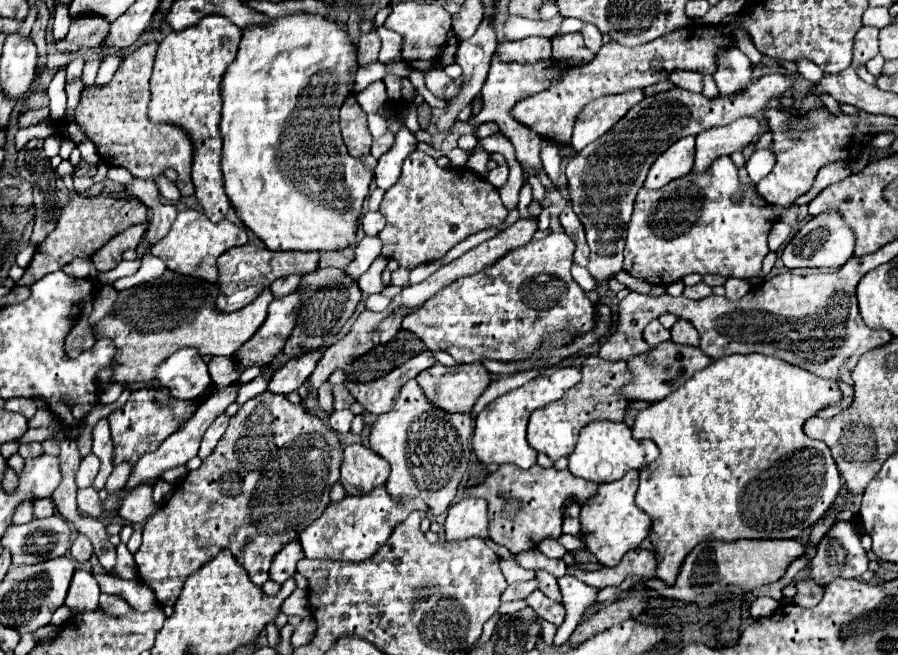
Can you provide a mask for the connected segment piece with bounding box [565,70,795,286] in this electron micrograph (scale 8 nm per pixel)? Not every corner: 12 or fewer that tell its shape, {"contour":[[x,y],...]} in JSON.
{"contour":[[773,70],[739,96],[683,88],[635,104],[565,168],[597,286],[623,268],[633,202],[679,138],[733,104],[791,90]]}

